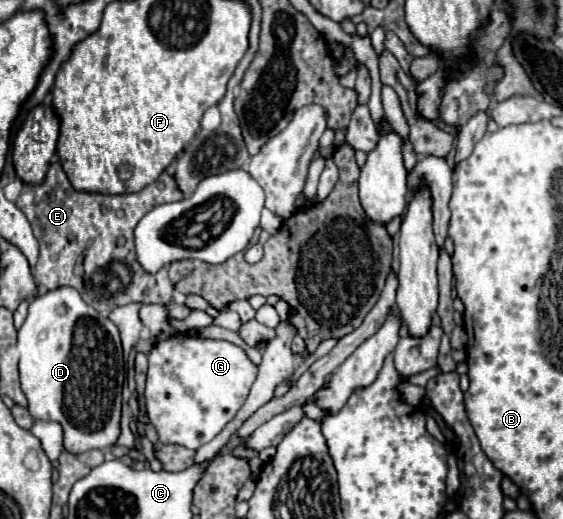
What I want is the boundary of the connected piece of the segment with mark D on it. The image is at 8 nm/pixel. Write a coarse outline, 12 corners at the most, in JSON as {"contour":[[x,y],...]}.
{"contour":[[73,287],[19,329],[33,419],[71,453],[115,445],[119,331]]}

